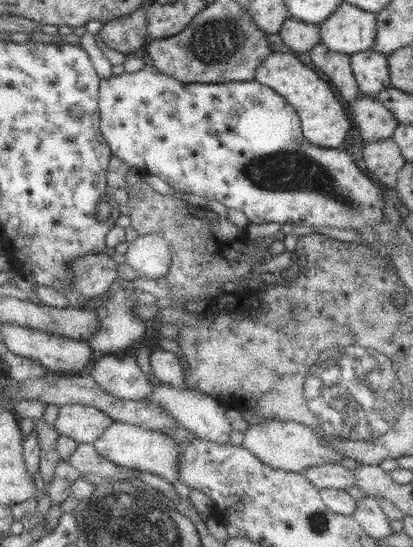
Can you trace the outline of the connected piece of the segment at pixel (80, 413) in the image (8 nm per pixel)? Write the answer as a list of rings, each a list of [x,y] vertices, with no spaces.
[[[70,404],[59,406],[55,428],[60,435],[72,437],[79,444],[92,444],[112,422],[107,413],[96,407]]]

